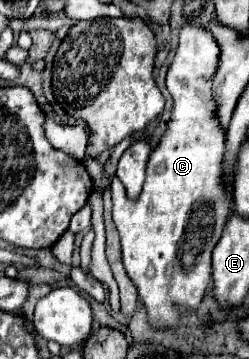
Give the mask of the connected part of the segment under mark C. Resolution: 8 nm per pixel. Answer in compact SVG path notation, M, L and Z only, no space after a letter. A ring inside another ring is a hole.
M194 22L182 24L178 50L166 74L166 88L172 94L174 110L168 128L148 158L144 190L140 198L132 202L126 198L120 180L112 180L112 212L122 240L124 268L138 290L138 298L148 310L150 324L154 328L176 326L180 320L180 308L198 308L212 274L212 248L218 244L228 218L228 200L224 200L224 188L220 188L220 176L224 176L226 128L220 128L220 124L216 124L216 116L212 116L216 110L216 98L212 96L212 76L216 72L218 58L220 48L216 38L204 26ZM144 208L160 208L160 222L156 216L156 228L154 214L148 218Z

